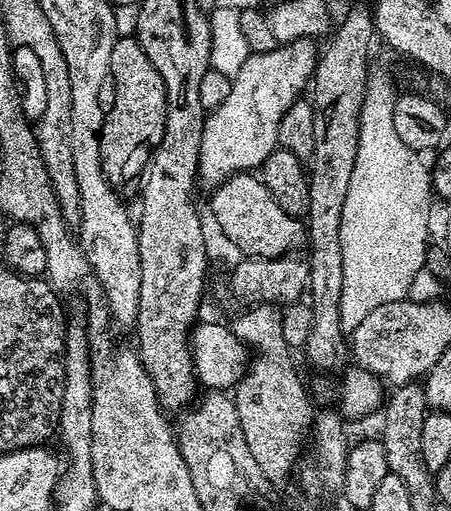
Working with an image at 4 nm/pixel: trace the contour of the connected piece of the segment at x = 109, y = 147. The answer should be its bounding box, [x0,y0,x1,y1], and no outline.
[98,36,166,188]

